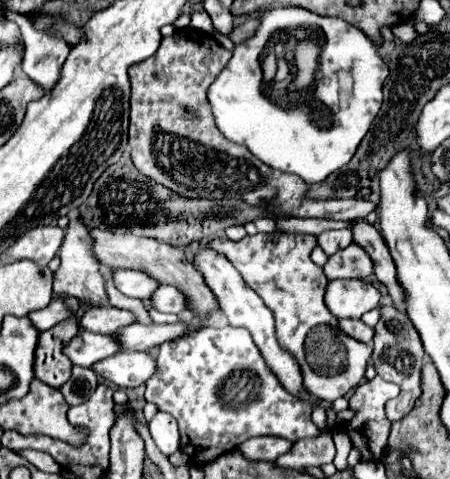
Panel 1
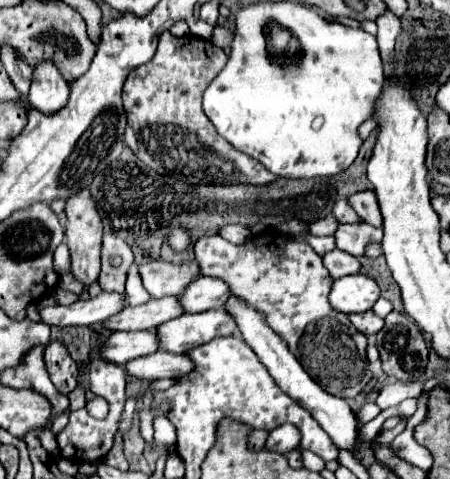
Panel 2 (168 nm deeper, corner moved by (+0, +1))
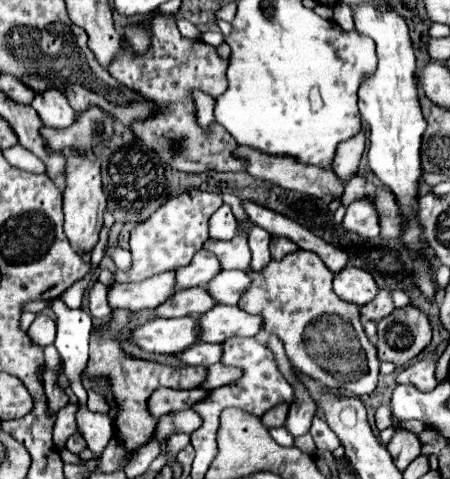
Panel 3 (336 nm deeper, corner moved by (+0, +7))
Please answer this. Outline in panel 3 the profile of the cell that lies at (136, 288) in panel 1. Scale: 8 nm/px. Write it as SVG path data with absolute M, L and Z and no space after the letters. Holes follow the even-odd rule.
M208 250L196 252L192 262L188 266L180 266L176 272L176 286L178 288L192 288L192 286L206 286L216 272L220 272L220 262L216 256Z

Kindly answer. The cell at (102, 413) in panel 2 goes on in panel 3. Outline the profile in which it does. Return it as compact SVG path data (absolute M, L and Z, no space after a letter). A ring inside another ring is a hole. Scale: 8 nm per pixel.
M72 396L70 404L64 406L64 408L56 414L56 424L54 424L54 444L56 444L56 448L64 446L64 442L68 440L68 436L72 436L72 434L78 430L78 426L76 426L76 410L78 410L80 406L78 406L76 402L78 402L78 400Z

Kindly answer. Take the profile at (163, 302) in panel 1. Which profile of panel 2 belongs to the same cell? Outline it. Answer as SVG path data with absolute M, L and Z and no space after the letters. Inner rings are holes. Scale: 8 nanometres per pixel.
M200 276L184 290L180 302L186 312L206 312L212 308L224 308L230 296L232 292L228 290L226 282L222 282L220 278Z

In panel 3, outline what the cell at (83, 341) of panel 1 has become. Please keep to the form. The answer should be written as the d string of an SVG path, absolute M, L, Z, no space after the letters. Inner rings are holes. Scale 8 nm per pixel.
M156 318L138 328L128 336L128 342L152 354L172 354L198 342L198 322L194 318Z

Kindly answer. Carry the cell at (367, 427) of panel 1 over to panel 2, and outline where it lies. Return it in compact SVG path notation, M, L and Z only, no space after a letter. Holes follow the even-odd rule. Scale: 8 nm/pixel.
M390 380L382 386L382 392L378 394L378 406L382 410L398 406L402 400L406 398L416 398L422 394L424 388L424 380L416 380L416 382L400 382L400 380Z

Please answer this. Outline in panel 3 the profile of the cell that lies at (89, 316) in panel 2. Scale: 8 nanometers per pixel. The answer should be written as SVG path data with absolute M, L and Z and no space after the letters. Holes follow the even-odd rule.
M162 272L142 282L114 282L108 286L108 304L112 310L152 310L156 304L162 304L176 290L174 272Z

